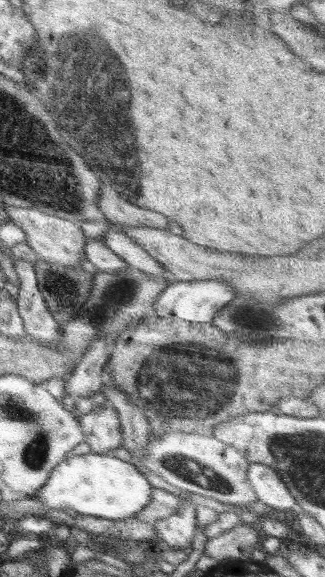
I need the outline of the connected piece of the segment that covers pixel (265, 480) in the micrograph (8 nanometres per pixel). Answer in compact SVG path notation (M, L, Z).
M249 462L246 475L261 503L279 510L281 514L291 514L292 510L297 509L295 498L274 469L263 463Z

